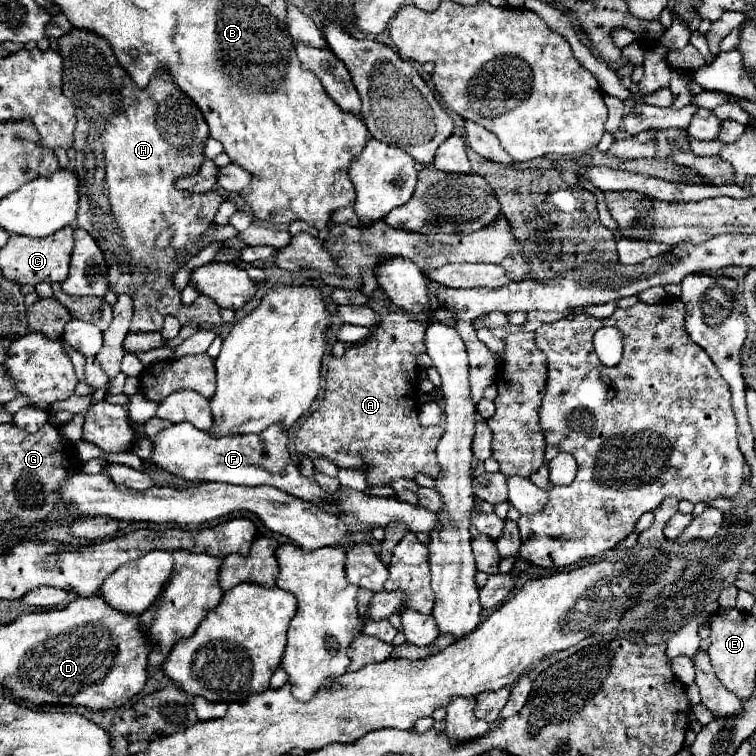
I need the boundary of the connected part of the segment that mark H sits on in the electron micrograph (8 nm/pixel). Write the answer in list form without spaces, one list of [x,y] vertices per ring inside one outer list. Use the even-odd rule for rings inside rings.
[[[72,28],[68,34],[60,36],[58,40],[58,52],[64,60],[62,68],[64,68],[64,74],[62,74],[62,82],[64,82],[64,96],[70,98],[70,102],[76,106],[76,118],[78,118],[78,124],[76,124],[76,132],[74,132],[74,150],[76,150],[76,176],[78,176],[78,194],[80,194],[80,200],[78,200],[78,226],[84,228],[88,234],[92,234],[92,238],[96,240],[96,244],[100,246],[100,250],[104,252],[104,258],[108,262],[108,280],[110,280],[110,286],[112,286],[112,292],[114,294],[132,294],[132,300],[134,300],[134,318],[132,318],[132,324],[130,324],[130,330],[132,332],[152,332],[152,330],[160,330],[162,328],[162,322],[164,322],[164,316],[168,314],[174,314],[180,324],[196,324],[196,326],[202,326],[202,324],[214,324],[214,326],[222,326],[224,320],[220,316],[220,308],[210,302],[210,298],[206,296],[198,296],[194,300],[192,306],[184,306],[182,300],[180,300],[180,292],[174,290],[174,284],[172,284],[172,276],[174,272],[182,266],[178,262],[178,248],[188,248],[188,250],[196,250],[196,242],[198,242],[198,236],[212,224],[214,220],[214,214],[218,210],[218,206],[224,202],[224,198],[220,194],[216,194],[214,190],[206,192],[206,194],[186,194],[182,190],[176,190],[174,188],[174,182],[184,176],[184,174],[190,174],[194,172],[202,160],[204,160],[204,142],[208,140],[208,124],[200,112],[200,108],[172,82],[172,78],[166,74],[166,72],[158,72],[146,88],[138,88],[136,82],[128,76],[128,72],[120,66],[118,58],[114,56],[112,52],[112,46],[108,40],[104,40],[102,36],[96,36],[96,32],[88,32],[84,28]],[[166,228],[174,228],[174,240],[172,244],[166,248],[166,250],[156,250],[154,248],[154,240],[156,236],[166,230]]]

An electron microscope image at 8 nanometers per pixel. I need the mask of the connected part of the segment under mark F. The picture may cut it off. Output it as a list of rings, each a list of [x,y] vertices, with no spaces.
[[[172,424],[170,428],[158,432],[150,438],[152,442],[152,462],[182,478],[192,482],[228,482],[228,484],[242,484],[242,486],[274,486],[282,492],[298,496],[312,506],[328,504],[324,500],[324,490],[318,486],[316,480],[304,478],[300,470],[294,466],[288,448],[286,448],[288,432],[278,424],[270,426],[262,434],[254,436],[224,436],[224,438],[210,438],[206,432],[196,430],[190,424]]]

